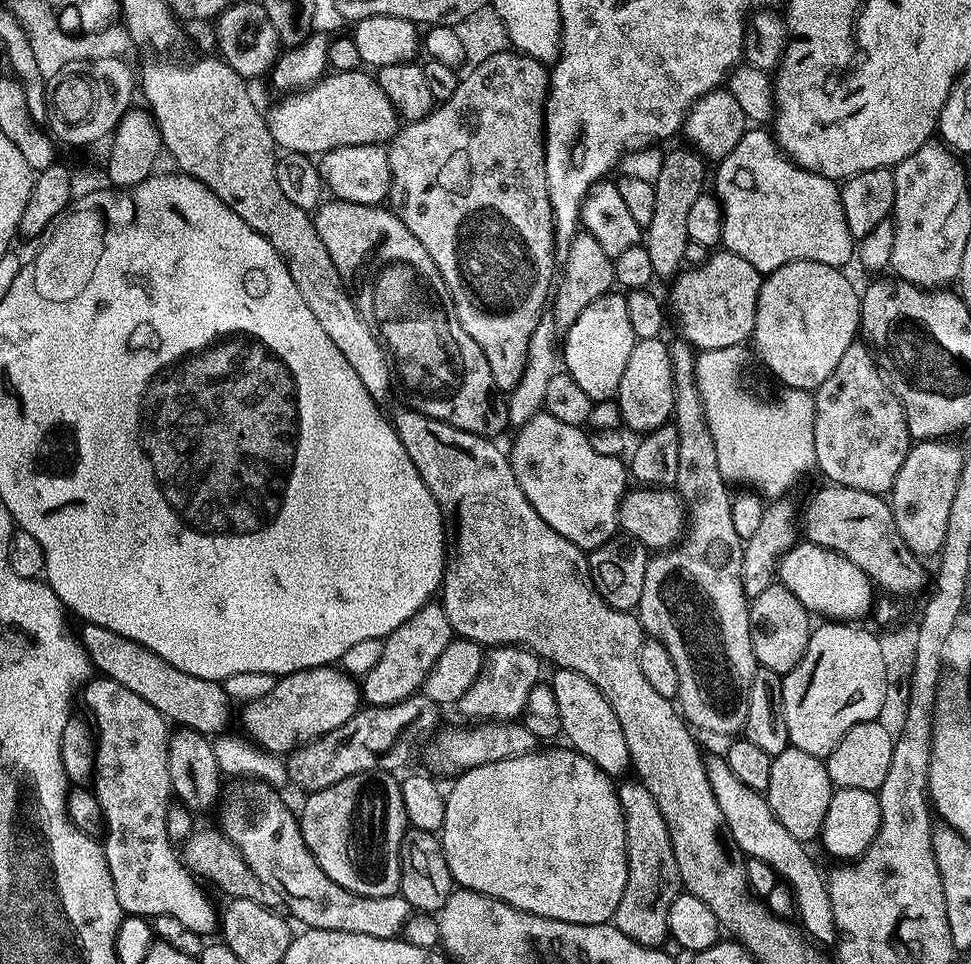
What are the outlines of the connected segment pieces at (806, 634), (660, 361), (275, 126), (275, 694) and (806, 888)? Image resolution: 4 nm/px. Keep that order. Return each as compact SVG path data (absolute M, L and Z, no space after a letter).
M774 582L766 590L762 590L762 594L751 597L748 613L750 614L750 646L754 646L757 665L781 674L794 670L794 666L798 666L798 662L806 654L808 639L812 637L814 624L813 621L808 621L810 619L808 609L804 608L802 602L798 602L798 598L794 598L794 594L790 594L790 590L786 590L783 584Z
M663 339L637 340L634 350L630 350L630 358L626 361L626 370L622 370L622 382L618 386L616 396L623 427L629 433L632 431L647 434L658 430L673 419L676 383L674 382L670 347L664 343Z
M363 72L331 73L307 89L283 97L286 99L266 114L277 147L285 153L321 156L342 146L391 141L398 131L394 106L375 77Z
M339 667L307 668L301 672L291 672L289 676L281 676L265 696L252 700L244 708L244 728L248 731L247 739L257 748L277 754L291 753L292 749L326 734L330 730L338 730L342 722L350 722L350 718L362 707L362 688L348 676L339 672Z
M723 755L708 756L704 761L706 778L710 778L710 790L714 790L714 798L718 798L718 810L722 810L724 827L732 841L745 857L753 860L765 860L777 877L792 889L796 897L796 916L799 927L808 933L817 945L835 945L838 940L834 910L830 906L826 876L816 869L814 861L808 857L805 845L782 822L774 818L767 799L761 793L750 790L750 786L742 786L728 765Z

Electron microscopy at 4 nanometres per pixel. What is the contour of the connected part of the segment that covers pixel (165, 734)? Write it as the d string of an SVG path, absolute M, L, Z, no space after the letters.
M92 678L88 683L83 685L82 696L84 692L84 700L88 703L90 711L96 715L96 724L94 720L94 739L96 741L96 766L94 769L94 791L96 794L96 802L100 806L100 815L102 817L102 847L104 857L106 858L106 866L110 866L110 878L114 878L114 894L118 894L118 902L122 906L122 910L129 916L141 916L145 918L153 918L152 916L169 916L172 920L177 920L184 928L189 928L192 932L197 932L200 936L208 936L212 931L218 928L218 908L208 901L206 893L200 889L201 881L185 866L181 857L174 849L173 841L168 839L168 831L166 830L166 822L168 821L168 810L170 801L173 799L174 793L172 783L170 782L170 766L168 765L168 738L170 735L169 721L164 719L164 715L158 710L154 710L154 706L150 706L150 702L146 702L142 698L138 698L138 694L134 694L130 690L121 688L118 682L107 678Z

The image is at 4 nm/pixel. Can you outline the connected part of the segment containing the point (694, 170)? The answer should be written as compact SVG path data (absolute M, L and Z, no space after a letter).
M691 147L676 148L664 156L661 174L655 182L654 218L650 218L646 229L646 247L650 254L652 271L657 277L675 277L681 271L680 263L690 249L686 217L690 215L690 206L705 191L704 167L705 161Z

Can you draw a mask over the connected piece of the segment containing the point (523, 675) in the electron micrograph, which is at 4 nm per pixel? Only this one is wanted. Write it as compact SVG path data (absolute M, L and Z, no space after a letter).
M523 646L489 647L474 686L462 694L458 711L464 716L477 716L480 722L512 722L523 717L530 690L541 683L540 667L540 657Z

